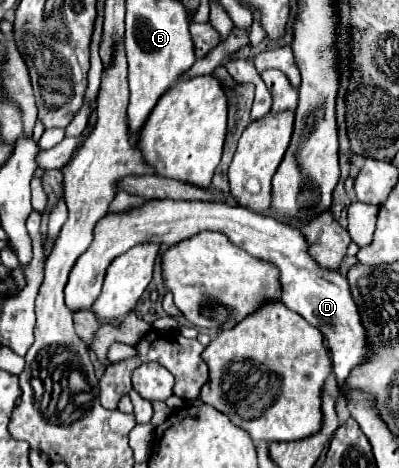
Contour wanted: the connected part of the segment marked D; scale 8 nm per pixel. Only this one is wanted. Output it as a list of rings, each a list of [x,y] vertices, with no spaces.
[[[149,200],[143,206],[135,206],[123,212],[107,212],[93,230],[91,246],[79,256],[69,274],[69,282],[65,286],[65,302],[69,310],[91,308],[93,300],[101,292],[107,266],[129,248],[147,242],[171,246],[203,230],[223,232],[233,244],[279,270],[281,302],[289,310],[303,316],[311,326],[321,330],[331,352],[333,372],[341,386],[351,368],[361,364],[359,360],[365,358],[365,332],[361,328],[361,318],[347,280],[337,270],[323,268],[309,256],[309,244],[305,240],[305,234],[301,234],[299,230],[277,224],[273,216],[249,212],[247,208],[231,206],[221,200]]]

